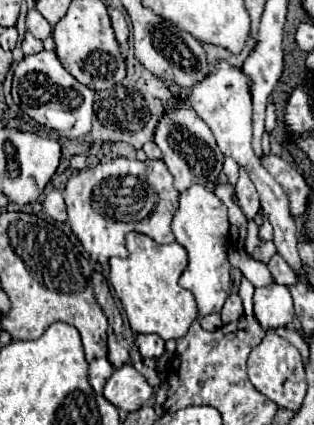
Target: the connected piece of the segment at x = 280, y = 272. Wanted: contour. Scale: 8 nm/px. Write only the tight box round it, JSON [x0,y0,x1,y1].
[268,252,298,286]

